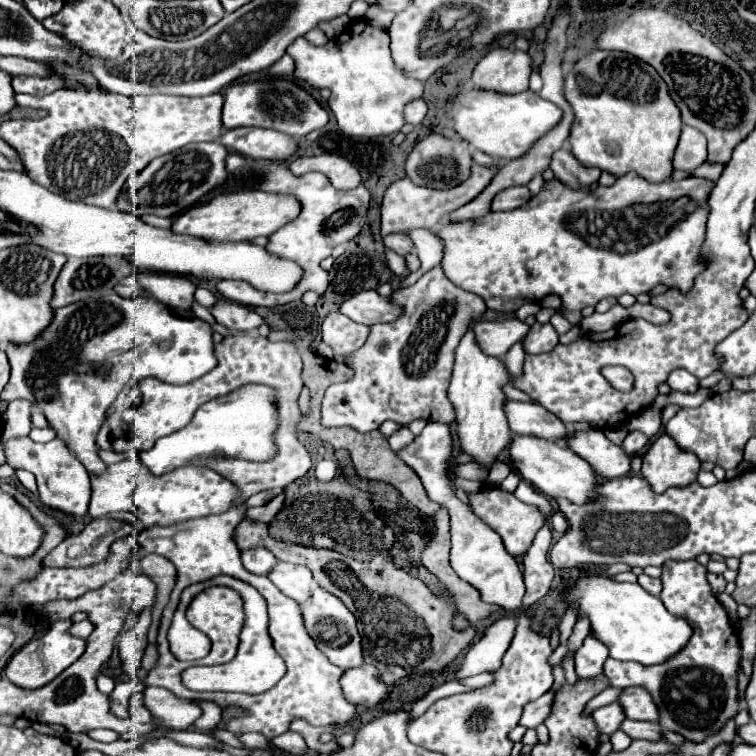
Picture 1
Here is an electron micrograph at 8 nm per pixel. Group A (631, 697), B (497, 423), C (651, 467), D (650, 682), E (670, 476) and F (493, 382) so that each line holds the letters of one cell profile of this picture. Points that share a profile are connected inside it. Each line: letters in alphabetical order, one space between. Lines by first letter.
A
B F
C E
D

